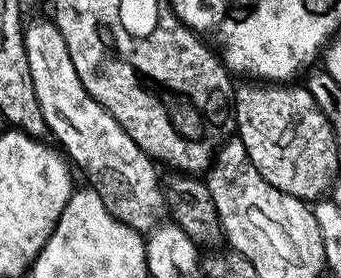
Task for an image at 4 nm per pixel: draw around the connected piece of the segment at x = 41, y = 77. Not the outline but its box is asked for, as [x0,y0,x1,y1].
[24,20,166,232]

